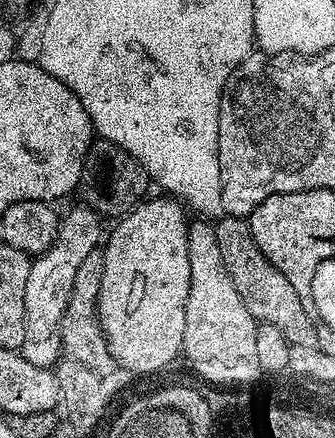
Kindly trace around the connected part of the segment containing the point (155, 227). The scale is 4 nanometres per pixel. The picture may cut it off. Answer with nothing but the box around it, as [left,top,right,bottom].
[98,198,191,374]

